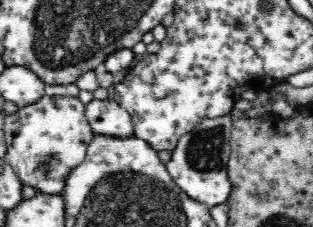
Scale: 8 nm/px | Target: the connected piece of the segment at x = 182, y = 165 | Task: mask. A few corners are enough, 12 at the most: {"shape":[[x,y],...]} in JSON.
{"shape":[[231,110],[178,139],[165,164],[184,193],[209,207],[231,182]]}

